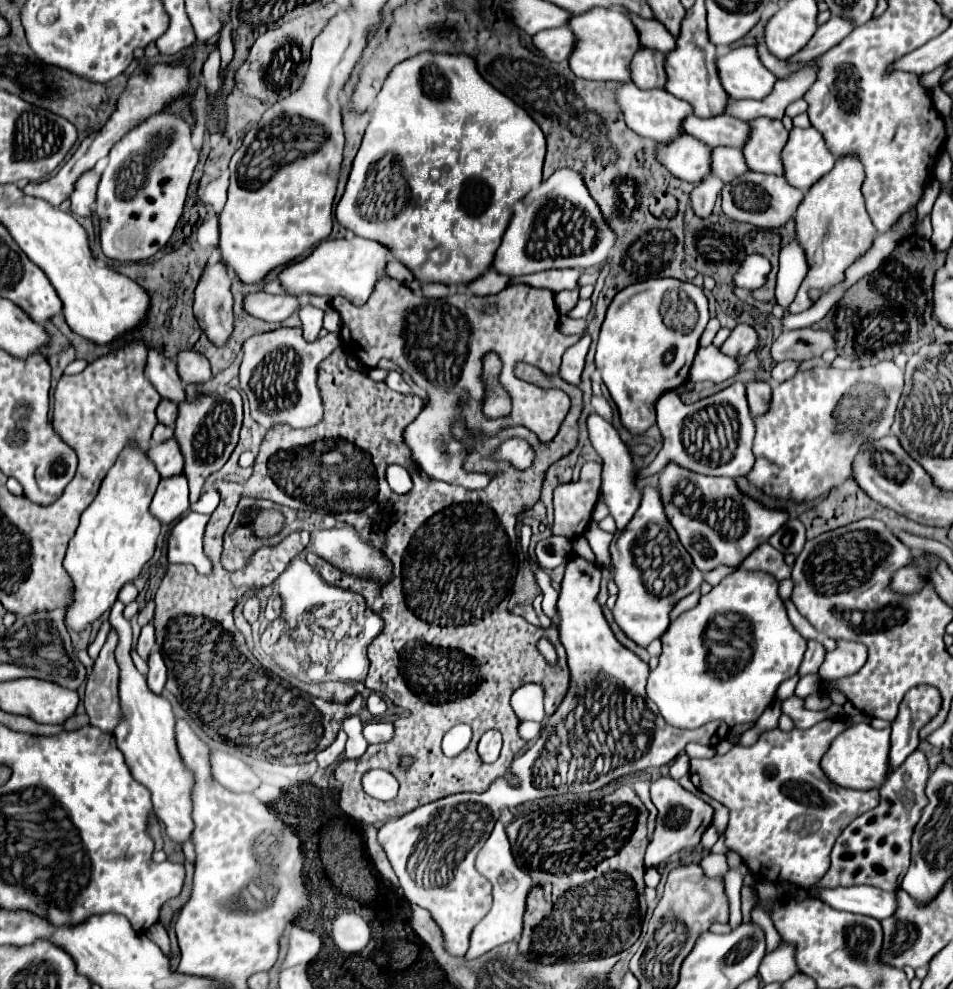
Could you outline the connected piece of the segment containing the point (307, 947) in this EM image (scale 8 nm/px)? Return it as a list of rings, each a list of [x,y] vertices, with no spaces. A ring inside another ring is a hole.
[[[294,925],[290,929],[290,951],[282,963],[282,969],[312,961],[318,955],[318,951],[320,951],[320,937]]]

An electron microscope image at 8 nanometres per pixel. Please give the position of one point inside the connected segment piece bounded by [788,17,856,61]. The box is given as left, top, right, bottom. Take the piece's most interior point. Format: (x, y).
(829, 34)

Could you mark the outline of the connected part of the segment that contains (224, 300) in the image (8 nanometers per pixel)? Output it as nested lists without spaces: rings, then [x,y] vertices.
[[[222,263],[208,267],[196,287],[194,317],[206,337],[224,347],[234,331],[234,297],[230,291],[230,277]]]

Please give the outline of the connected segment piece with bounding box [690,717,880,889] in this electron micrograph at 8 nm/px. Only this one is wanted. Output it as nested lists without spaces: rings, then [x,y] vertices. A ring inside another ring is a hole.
[[[828,717],[820,721],[808,731],[792,729],[784,733],[780,729],[772,729],[760,735],[760,739],[750,745],[734,745],[726,755],[714,755],[712,759],[690,759],[690,779],[692,783],[718,803],[730,809],[730,821],[726,827],[726,847],[736,851],[744,865],[750,869],[752,877],[758,883],[766,881],[786,881],[800,889],[808,889],[830,867],[830,851],[836,837],[842,829],[860,817],[862,813],[874,809],[880,801],[876,789],[872,791],[850,791],[838,787],[834,781],[826,777],[820,767],[820,759],[830,749],[830,743],[838,737],[838,731],[852,727],[844,717]]]

